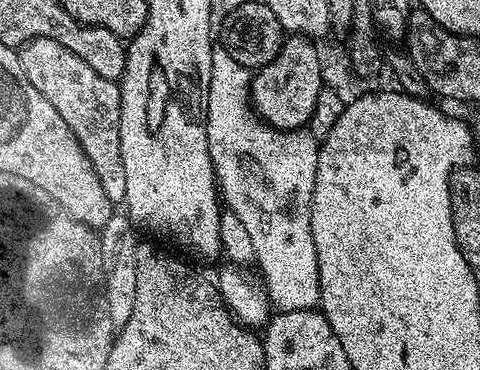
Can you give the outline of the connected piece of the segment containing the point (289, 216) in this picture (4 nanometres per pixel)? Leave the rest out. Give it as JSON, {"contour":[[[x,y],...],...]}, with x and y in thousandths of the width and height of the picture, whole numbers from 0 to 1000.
{"contour":[[[463,122],[442,124],[440,216],[427,249],[427,330],[452,516],[471,568],[494,576],[519,643],[527,649],[529,719],[540,722],[548,741],[544,762],[563,827],[575,843],[654,841],[665,830],[665,730],[648,627],[648,535],[656,508],[667,378],[646,351],[579,354],[533,316],[523,284],[525,211],[525,195],[485,165]]]}

